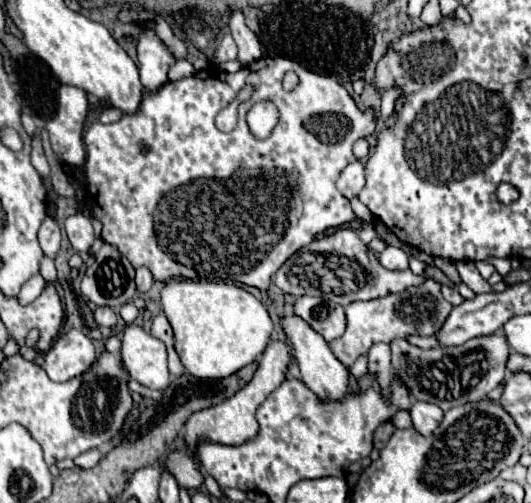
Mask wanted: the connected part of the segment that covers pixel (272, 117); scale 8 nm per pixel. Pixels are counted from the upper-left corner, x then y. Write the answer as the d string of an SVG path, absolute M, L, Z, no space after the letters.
M261 100L261 102L253 104L251 110L247 112L249 130L259 140L267 138L271 134L271 130L277 126L277 122L279 122L279 110L271 100Z

